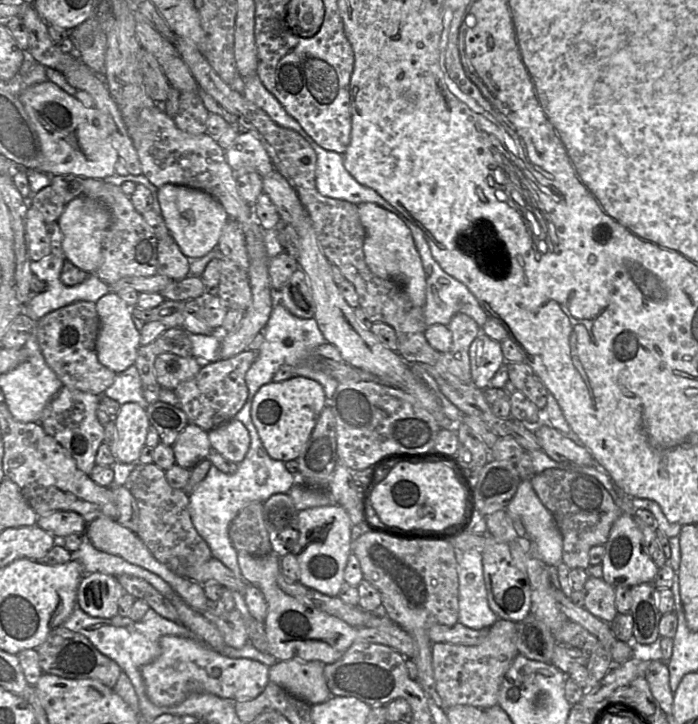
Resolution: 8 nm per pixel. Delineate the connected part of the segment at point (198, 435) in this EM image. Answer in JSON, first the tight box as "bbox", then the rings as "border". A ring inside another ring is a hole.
{"bbox":[172,423,212,469],"border":[[[192,423],[183,429],[172,447],[176,464],[186,469],[207,459],[212,449],[208,432]]]}

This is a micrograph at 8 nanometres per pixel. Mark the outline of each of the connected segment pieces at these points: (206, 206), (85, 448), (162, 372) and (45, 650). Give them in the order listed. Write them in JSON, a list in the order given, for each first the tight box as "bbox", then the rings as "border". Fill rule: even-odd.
[{"bbox":[158,183,229,259],"border":[[[169,183],[158,188],[158,199],[166,227],[188,259],[201,258],[218,246],[229,216],[213,196],[202,190]]]},{"bbox":[40,385,104,476],"border":[[[63,385],[45,407],[40,419],[44,431],[70,453],[77,467],[88,476],[96,465],[97,451],[104,441],[104,426],[97,418],[100,402],[100,396]]]},{"bbox":[154,353,203,390],"border":[[[172,353],[157,356],[154,368],[156,379],[162,388],[175,390],[179,384],[195,377],[203,367],[194,356],[181,357]]]},{"bbox":[37,626,122,690],"border":[[[59,626],[37,648],[43,673],[68,679],[95,679],[114,690],[122,672],[120,666],[102,654],[85,636]]]}]

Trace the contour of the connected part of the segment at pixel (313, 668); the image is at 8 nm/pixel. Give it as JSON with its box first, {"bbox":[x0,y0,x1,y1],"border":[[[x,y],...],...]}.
{"bbox":[269,661,332,705],"border":[[[279,661],[269,668],[269,680],[310,705],[320,704],[332,696],[324,677],[325,665],[319,661]]]}

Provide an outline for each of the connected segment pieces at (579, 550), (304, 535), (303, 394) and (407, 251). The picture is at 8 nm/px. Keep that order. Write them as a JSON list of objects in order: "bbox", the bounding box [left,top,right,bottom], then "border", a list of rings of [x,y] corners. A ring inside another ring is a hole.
[{"bbox":[530,468,623,569],"border":[[[548,468],[536,473],[530,481],[542,504],[553,515],[562,534],[562,561],[570,569],[588,569],[591,565],[590,549],[606,544],[613,523],[623,513],[620,506],[599,480],[579,471]]]},{"bbox":[292,504,352,597],"border":[[[338,504],[298,511],[299,538],[292,551],[300,568],[299,582],[330,597],[337,597],[344,581],[344,570],[352,553],[351,523],[347,511]]]},{"bbox":[251,376,327,462],"border":[[[295,376],[282,382],[263,385],[253,398],[251,418],[268,455],[282,462],[296,460],[327,404],[322,385],[306,377]]]},{"bbox":[357,202,426,305],"border":[[[367,202],[357,205],[360,221],[365,229],[363,251],[365,262],[373,274],[394,280],[402,285],[413,305],[426,303],[426,276],[420,254],[411,231],[399,215],[378,204]]]}]

